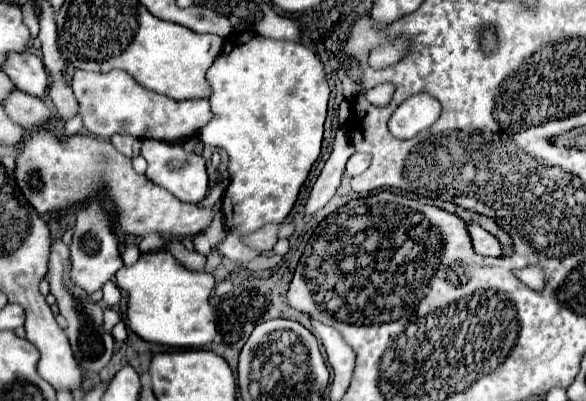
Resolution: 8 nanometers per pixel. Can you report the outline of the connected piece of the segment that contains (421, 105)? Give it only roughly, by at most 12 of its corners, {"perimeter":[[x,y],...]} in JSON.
{"perimeter":[[430,93],[402,101],[390,117],[394,137],[410,139],[442,113]]}

